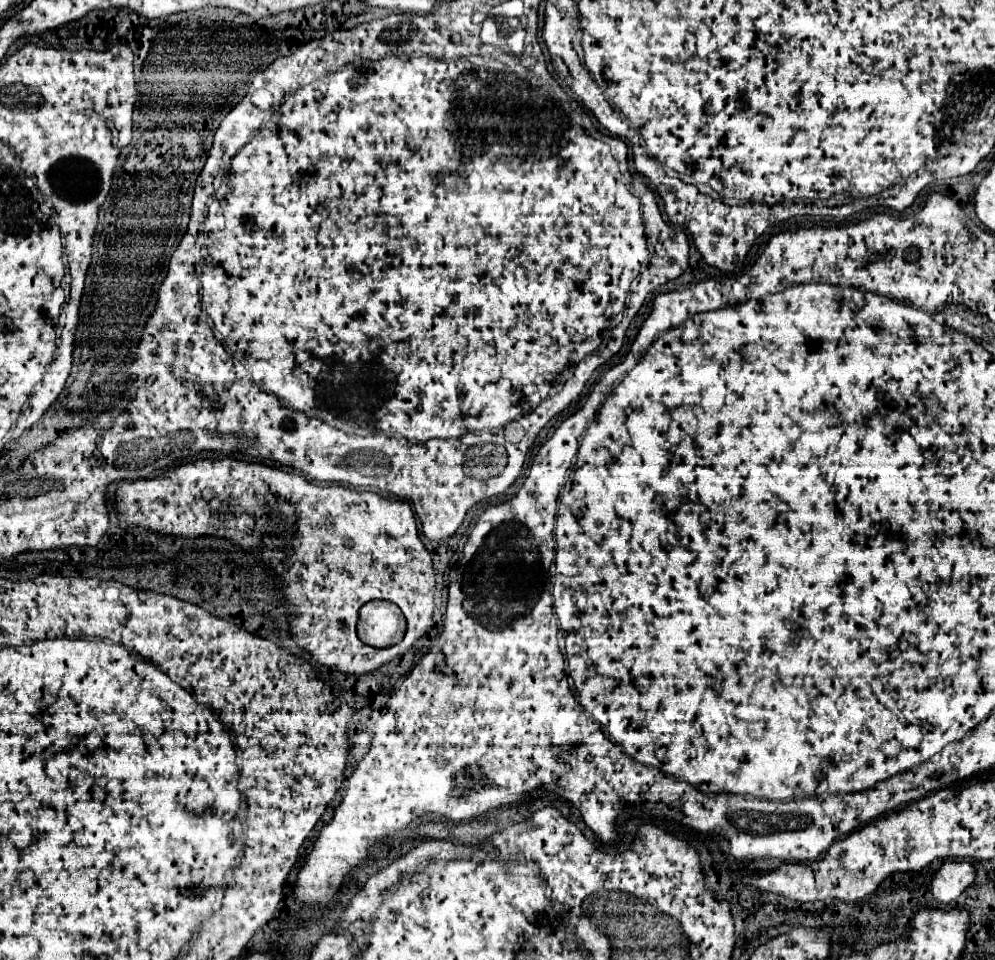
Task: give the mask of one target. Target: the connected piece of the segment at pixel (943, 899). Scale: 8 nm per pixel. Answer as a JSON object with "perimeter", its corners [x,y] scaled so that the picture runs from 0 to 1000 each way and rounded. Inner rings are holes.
{"perimeter":[[[949,898],[933,919],[933,929],[945,942],[957,942],[979,919],[979,913],[981,904],[975,898]]]}

